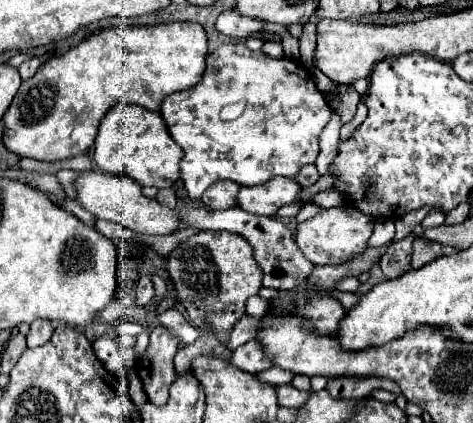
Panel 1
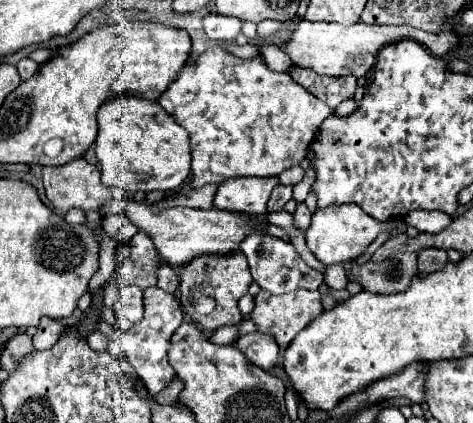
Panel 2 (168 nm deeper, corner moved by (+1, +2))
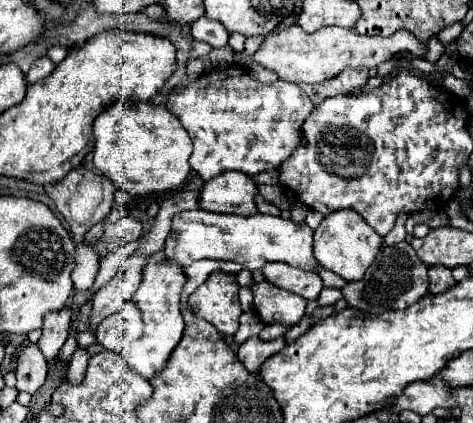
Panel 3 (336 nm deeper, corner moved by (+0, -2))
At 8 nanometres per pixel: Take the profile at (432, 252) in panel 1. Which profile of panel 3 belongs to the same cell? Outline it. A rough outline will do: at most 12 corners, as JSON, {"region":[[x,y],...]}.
{"region":[[430,268],[430,294],[442,294],[456,282],[448,268]]}

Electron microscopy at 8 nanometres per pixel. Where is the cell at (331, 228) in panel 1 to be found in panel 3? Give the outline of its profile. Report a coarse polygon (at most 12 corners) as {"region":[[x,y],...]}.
{"region":[[354,210],[328,214],[314,230],[314,256],[352,282],[384,238]]}

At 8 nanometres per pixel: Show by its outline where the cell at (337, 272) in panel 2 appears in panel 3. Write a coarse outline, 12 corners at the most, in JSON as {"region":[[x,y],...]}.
{"region":[[324,288],[318,296],[318,308],[332,306],[342,298],[338,288]]}

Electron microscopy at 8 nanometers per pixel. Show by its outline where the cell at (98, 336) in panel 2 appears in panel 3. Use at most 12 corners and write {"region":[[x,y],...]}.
{"region":[[84,348],[74,352],[66,382],[80,384],[86,374],[88,354]]}

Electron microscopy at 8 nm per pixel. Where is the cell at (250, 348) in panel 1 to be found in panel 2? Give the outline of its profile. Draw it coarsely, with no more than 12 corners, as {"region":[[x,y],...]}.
{"region":[[251,332],[235,346],[263,370],[281,362],[273,336]]}

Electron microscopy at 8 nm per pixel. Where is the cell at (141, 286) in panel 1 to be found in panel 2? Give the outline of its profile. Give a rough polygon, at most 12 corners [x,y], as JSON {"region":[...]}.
{"region":[[125,286],[115,312],[135,324],[143,316],[143,290]]}

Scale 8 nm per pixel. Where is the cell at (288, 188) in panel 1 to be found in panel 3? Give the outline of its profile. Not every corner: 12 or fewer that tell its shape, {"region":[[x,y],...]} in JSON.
{"region":[[242,172],[204,182],[198,206],[254,216],[256,184]]}

